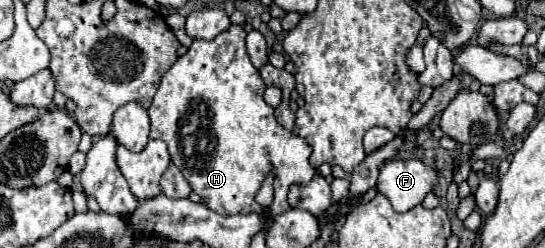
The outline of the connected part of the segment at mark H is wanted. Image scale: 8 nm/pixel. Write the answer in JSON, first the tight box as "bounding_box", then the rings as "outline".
{"bounding_box":[149,25,317,215],"outline":[[[231,25],[227,31],[219,33],[213,41],[193,41],[183,57],[179,57],[171,69],[163,75],[161,87],[153,97],[149,107],[151,117],[151,139],[161,139],[169,147],[171,161],[181,169],[191,189],[203,197],[205,205],[221,215],[235,213],[261,213],[261,207],[255,203],[255,193],[261,187],[269,171],[275,173],[275,199],[271,205],[273,215],[279,215],[289,209],[287,191],[291,183],[305,183],[317,171],[309,165],[311,149],[305,139],[285,131],[275,115],[273,107],[263,101],[265,83],[259,71],[251,65],[245,51],[247,31],[241,25]]]}

